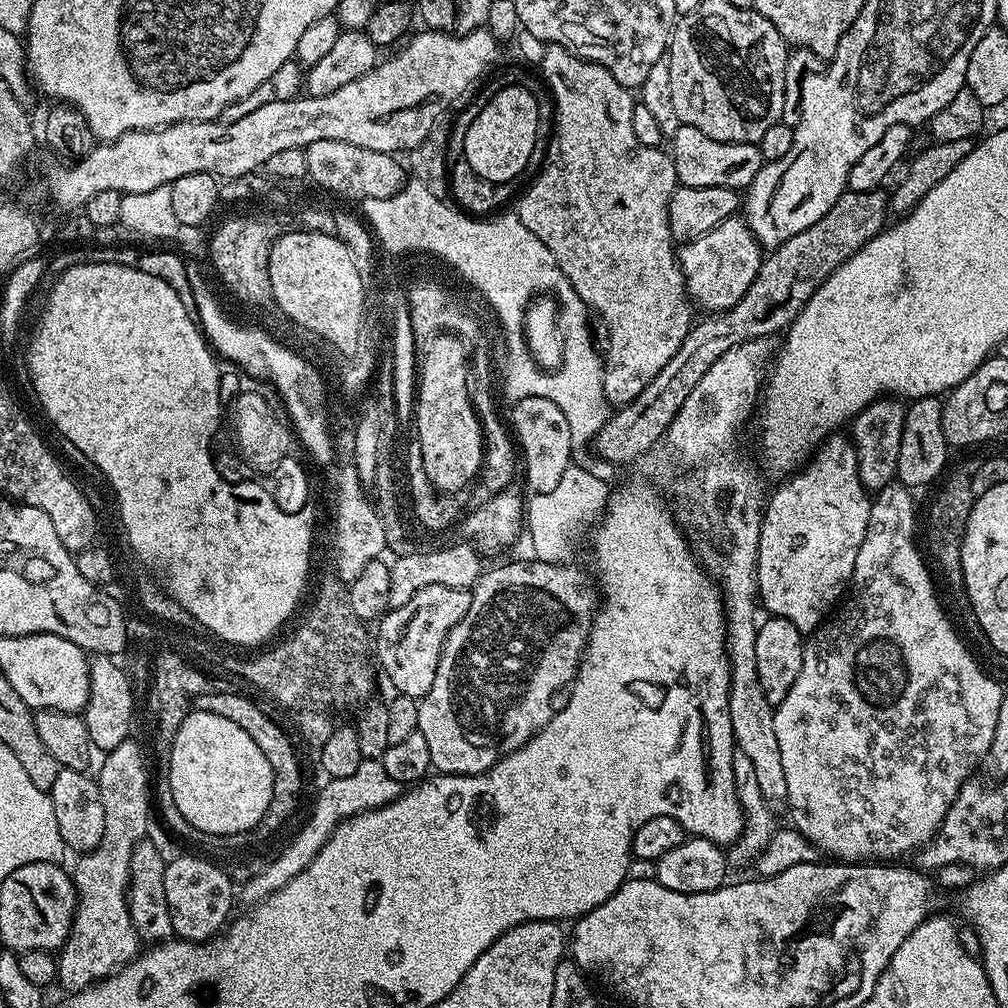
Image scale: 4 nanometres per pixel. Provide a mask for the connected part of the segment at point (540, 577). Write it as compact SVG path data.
M531 562L532 564L504 564L501 568L492 568L483 573L471 589L472 601L470 610L466 610L464 617L450 630L444 643L444 649L438 662L438 674L434 674L434 686L419 701L418 730L430 749L430 762L437 773L450 776L477 776L497 764L502 756L518 750L528 741L530 732L524 727L527 724L541 723L540 715L547 713L553 707L552 699L559 688L567 689L575 681L576 670L580 667L580 657L584 654L584 647L588 645L588 634L592 630L592 617L598 608L598 600L590 589L584 585L584 580L572 568L563 563L545 564Z

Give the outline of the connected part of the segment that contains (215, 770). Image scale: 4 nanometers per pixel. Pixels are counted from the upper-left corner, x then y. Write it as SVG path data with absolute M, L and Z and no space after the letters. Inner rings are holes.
M189 711L174 738L169 764L170 790L174 790L174 802L178 810L182 810L182 818L186 818L188 825L221 838L235 838L256 828L260 819L268 813L276 777L269 753L263 750L261 741L249 729L238 726L238 722L230 722L230 718L214 713Z

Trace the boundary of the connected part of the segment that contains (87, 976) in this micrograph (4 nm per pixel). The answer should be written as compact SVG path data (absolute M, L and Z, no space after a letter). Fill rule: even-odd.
M135 738L123 740L123 742L116 747L113 752L107 753L103 757L104 765L100 768L100 776L98 775L98 783L100 785L100 793L102 794L102 808L106 810L106 830L102 836L102 842L97 848L93 848L91 852L81 855L80 860L76 864L76 872L71 873L72 883L76 885L78 893L78 903L76 906L76 916L72 920L72 932L68 936L68 940L64 943L64 947L59 949L58 952L58 984L59 987L68 989L69 993L80 992L84 988L89 988L91 984L97 984L99 980L105 980L106 977L112 975L117 968L123 968L133 956L137 955L138 937L134 926L130 922L130 914L128 913L128 875L130 874L130 854L134 850L134 846L139 840L145 839L149 835L148 832L148 811L153 811L154 808L154 792L150 787L150 776L148 780L148 760L144 757L144 748L139 744Z

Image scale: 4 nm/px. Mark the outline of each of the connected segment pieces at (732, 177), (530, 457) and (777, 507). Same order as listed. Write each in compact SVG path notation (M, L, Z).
M681 124L670 138L670 155L676 167L676 179L683 187L722 186L723 188L747 189L758 170L766 163L760 153L759 144L735 144L718 142L694 126Z
M537 396L517 400L511 407L510 428L514 433L519 455L522 457L522 476L524 472L525 478L528 479L527 487L532 487L533 493L554 490L554 486L562 482L562 474L566 474L566 470L573 463L574 449L566 414L562 414L562 410L558 410L558 406L550 402L550 398Z
M844 434L829 436L807 466L789 475L785 479L788 481L773 496L771 493L767 497L760 521L760 545L756 555L756 591L759 603L763 611L765 608L768 614L782 617L802 634L811 634L825 623L845 595L852 579L858 550L862 546L862 538L866 538L866 526L870 522L873 501L868 489L862 486L858 478L856 447L847 435L840 435Z

